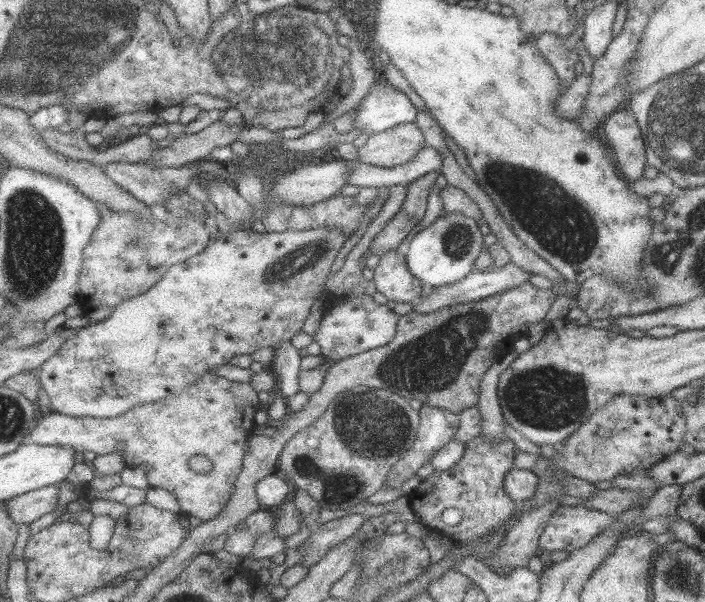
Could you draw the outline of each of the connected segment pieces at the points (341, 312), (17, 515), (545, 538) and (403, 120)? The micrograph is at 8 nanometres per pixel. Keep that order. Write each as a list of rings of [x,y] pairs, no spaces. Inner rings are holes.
[[[346,296],[342,304],[336,304],[324,314],[315,338],[323,348],[323,357],[340,361],[389,345],[399,333],[403,316],[394,312],[391,303],[380,305],[372,296]]]
[[[62,482],[14,498],[9,503],[13,519],[19,523],[32,525],[42,516],[54,512],[60,504],[60,486]]]
[[[561,505],[552,516],[539,538],[539,548],[575,551],[588,545],[596,535],[606,531],[615,520],[600,510],[592,510],[584,506]]]
[[[388,81],[376,85],[356,108],[354,129],[360,129],[362,134],[371,137],[395,126],[418,121],[420,110],[406,92]]]

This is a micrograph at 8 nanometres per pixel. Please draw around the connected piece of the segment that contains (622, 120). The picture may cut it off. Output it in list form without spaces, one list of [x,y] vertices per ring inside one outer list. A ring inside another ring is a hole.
[[[624,109],[616,110],[602,123],[604,136],[618,172],[627,181],[640,180],[646,168],[646,145],[636,118]]]

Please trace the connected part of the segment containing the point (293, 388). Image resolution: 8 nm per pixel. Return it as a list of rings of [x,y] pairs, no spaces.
[[[291,341],[282,343],[276,350],[274,372],[278,374],[283,394],[292,397],[302,390],[301,374],[304,372],[302,354]]]

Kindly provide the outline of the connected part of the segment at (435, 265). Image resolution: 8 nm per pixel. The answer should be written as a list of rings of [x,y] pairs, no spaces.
[[[447,214],[419,232],[412,241],[408,254],[408,265],[415,276],[428,288],[450,286],[464,281],[476,270],[480,254],[488,248],[487,238],[478,221],[466,214]]]

